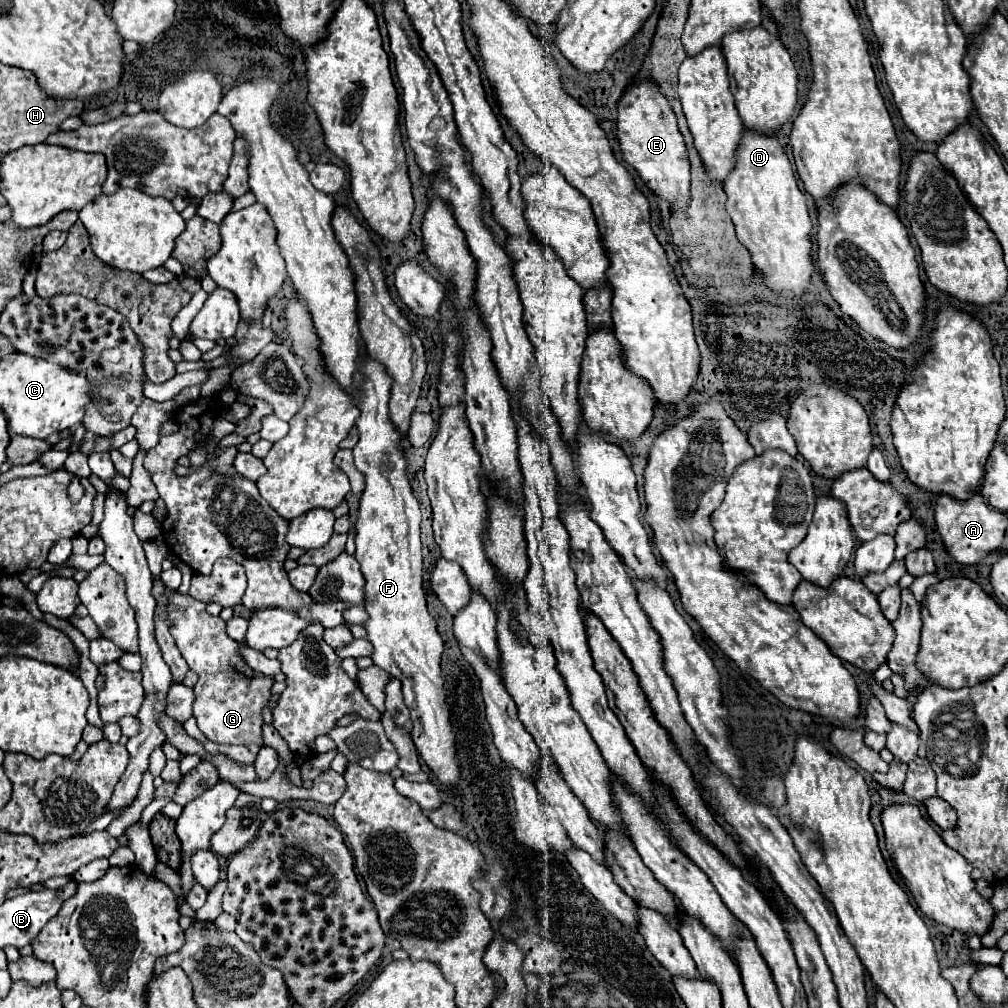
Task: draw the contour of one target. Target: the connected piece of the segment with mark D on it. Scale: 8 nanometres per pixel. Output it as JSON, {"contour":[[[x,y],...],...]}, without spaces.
{"contour":[[[746,129],[734,157],[736,165],[724,181],[724,191],[728,195],[726,211],[736,225],[738,241],[746,245],[754,267],[764,273],[770,289],[796,297],[808,289],[814,265],[810,257],[812,223],[792,163],[776,137],[758,137],[758,133],[746,133]]]}

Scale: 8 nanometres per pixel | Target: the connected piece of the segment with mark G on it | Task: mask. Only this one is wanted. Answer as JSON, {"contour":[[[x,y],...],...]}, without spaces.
{"contour":[[[170,589],[166,591],[166,597],[170,597],[170,605],[166,605],[170,633],[188,667],[198,675],[198,683],[194,687],[194,717],[200,731],[214,743],[262,747],[262,711],[272,699],[274,679],[254,673],[254,669],[246,665],[246,659],[240,653],[242,643],[226,635],[224,619],[212,617],[206,611],[206,603]]]}

